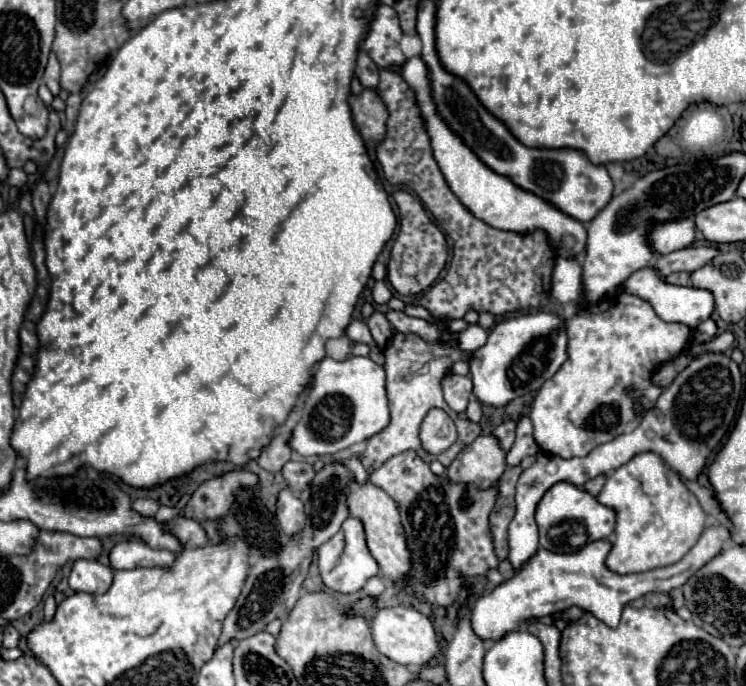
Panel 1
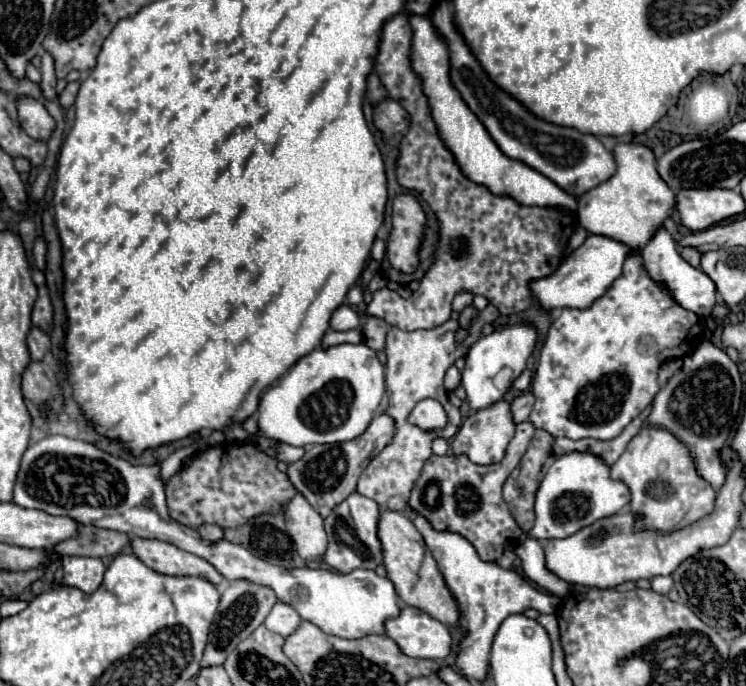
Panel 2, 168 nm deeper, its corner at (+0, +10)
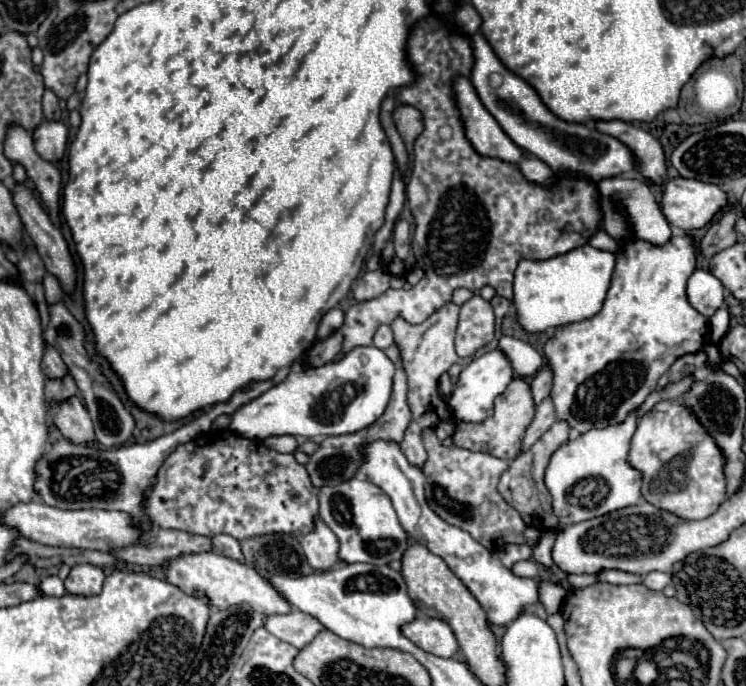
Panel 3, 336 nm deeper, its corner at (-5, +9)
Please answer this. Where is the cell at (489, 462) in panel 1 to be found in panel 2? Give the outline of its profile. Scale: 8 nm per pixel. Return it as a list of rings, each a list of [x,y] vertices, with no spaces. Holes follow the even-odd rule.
[[[498,401],[492,407],[480,409],[474,415],[466,417],[460,431],[456,433],[456,437],[452,439],[452,453],[458,455],[466,455],[472,463],[476,465],[492,465],[492,463],[500,463],[506,447],[510,443],[510,439],[514,437],[514,421],[510,415],[510,403],[506,401]]]

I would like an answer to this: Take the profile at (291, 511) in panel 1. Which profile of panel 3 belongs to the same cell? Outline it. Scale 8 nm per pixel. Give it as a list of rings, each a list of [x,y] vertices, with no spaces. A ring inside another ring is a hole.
[[[321,518],[315,520],[315,530],[301,536],[301,546],[305,550],[307,562],[313,570],[325,572],[339,562],[339,540],[337,536],[325,526]]]

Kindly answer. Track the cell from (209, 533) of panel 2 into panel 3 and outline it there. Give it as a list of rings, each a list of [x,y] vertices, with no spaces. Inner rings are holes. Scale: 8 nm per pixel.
[[[217,534],[211,538],[213,544],[215,544],[215,552],[227,556],[227,558],[233,558],[235,562],[245,562],[243,554],[241,554],[241,546],[239,542],[233,538],[233,536],[227,536],[227,534]]]

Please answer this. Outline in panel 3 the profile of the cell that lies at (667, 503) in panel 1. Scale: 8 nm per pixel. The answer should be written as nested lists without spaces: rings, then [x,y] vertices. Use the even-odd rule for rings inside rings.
[[[661,400],[649,410],[633,434],[629,462],[643,474],[643,498],[685,520],[703,520],[725,502],[725,456],[709,438],[693,412],[673,400]]]

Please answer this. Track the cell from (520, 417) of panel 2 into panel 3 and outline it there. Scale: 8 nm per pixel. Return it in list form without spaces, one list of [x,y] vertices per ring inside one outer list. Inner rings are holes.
[[[547,364],[547,366],[543,366],[543,368],[531,378],[531,392],[533,392],[535,404],[539,404],[543,398],[549,396],[551,386],[553,386],[553,374],[551,374],[549,364]]]

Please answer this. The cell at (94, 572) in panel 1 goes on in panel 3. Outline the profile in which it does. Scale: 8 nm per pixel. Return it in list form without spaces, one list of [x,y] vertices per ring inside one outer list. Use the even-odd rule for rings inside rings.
[[[77,564],[71,568],[67,580],[65,580],[65,590],[67,594],[77,594],[77,596],[93,596],[101,592],[105,574],[101,568],[91,566],[91,564]]]

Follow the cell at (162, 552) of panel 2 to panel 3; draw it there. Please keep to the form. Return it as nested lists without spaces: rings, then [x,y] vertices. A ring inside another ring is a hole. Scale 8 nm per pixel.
[[[217,552],[185,554],[181,558],[167,562],[165,568],[167,568],[167,580],[173,586],[177,586],[179,590],[183,590],[187,594],[207,598],[209,608],[225,610],[229,606],[249,604],[249,606],[253,606],[253,610],[257,610],[259,614],[265,614],[265,616],[289,614],[289,610],[291,610],[291,604],[285,602],[285,598],[281,598],[281,594],[277,594],[275,586],[265,576],[257,574],[257,570],[253,566],[239,564]]]

